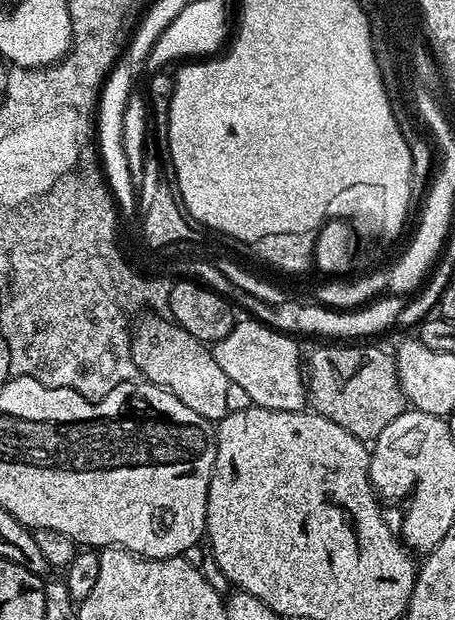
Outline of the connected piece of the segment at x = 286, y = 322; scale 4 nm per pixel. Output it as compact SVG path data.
M239 292L237 298L254 314L256 319L269 325L282 333L298 334L301 331L305 334L317 334L327 336L329 340L361 340L363 336L373 336L389 326L398 323L399 316L406 305L402 295L384 295L356 309L333 309L315 302L300 305L294 300L285 301L282 304L268 305L257 298Z

